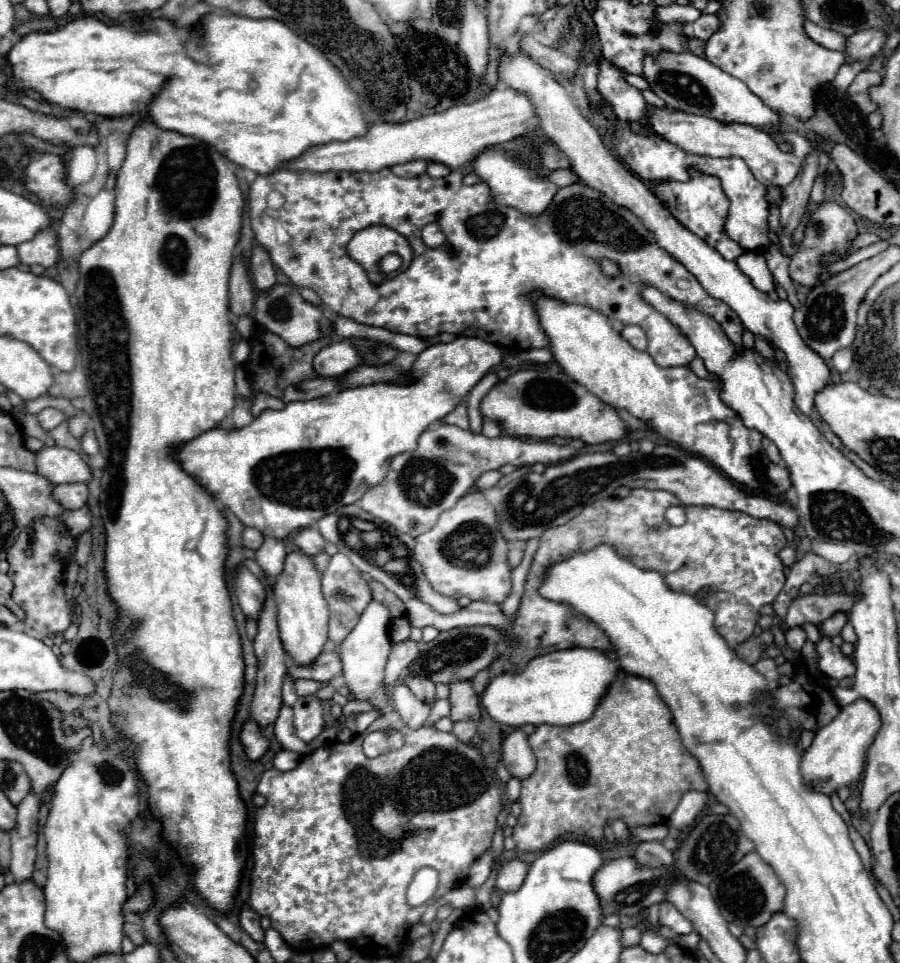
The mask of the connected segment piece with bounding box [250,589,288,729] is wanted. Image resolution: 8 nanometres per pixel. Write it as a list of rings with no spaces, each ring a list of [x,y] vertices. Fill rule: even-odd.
[[[268,589],[266,605],[264,605],[264,609],[260,613],[258,635],[254,639],[254,651],[256,651],[256,657],[258,657],[258,681],[256,681],[256,691],[254,691],[254,699],[252,699],[250,711],[252,711],[252,719],[264,729],[266,725],[276,721],[278,711],[282,707],[282,693],[280,693],[280,689],[282,689],[282,681],[284,681],[286,665],[288,665],[284,647],[282,647],[278,629],[276,629],[276,605],[274,605],[274,597],[272,597],[270,589]]]

